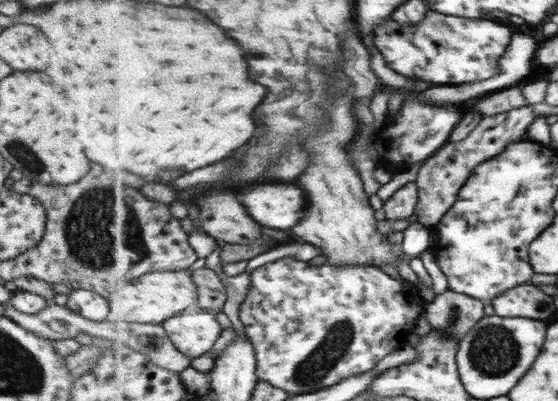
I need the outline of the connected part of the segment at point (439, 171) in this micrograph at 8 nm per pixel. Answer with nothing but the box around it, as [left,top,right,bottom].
[414,106,538,226]

